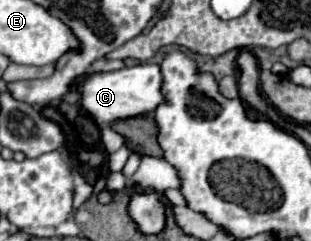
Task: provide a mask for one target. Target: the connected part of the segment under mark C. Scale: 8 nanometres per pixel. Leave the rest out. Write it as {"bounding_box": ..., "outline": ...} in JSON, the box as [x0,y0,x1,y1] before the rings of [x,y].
{"bounding_box":[78,64,168,124],"outline":[[[138,64],[132,68],[122,68],[114,72],[94,74],[82,80],[78,88],[82,92],[82,108],[94,116],[94,120],[102,124],[116,122],[120,118],[134,118],[136,114],[150,114],[156,106],[168,102],[162,94],[162,70],[158,64]]]}

